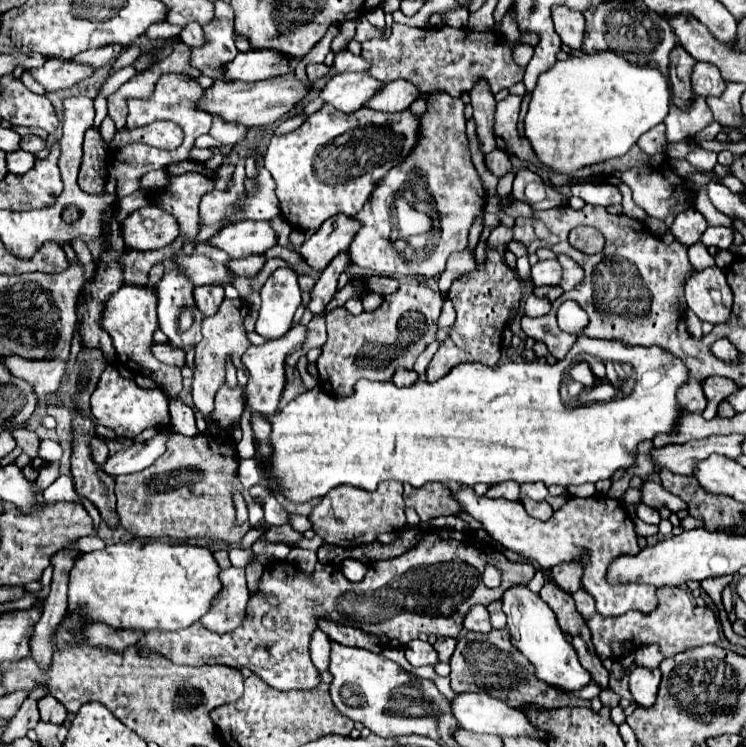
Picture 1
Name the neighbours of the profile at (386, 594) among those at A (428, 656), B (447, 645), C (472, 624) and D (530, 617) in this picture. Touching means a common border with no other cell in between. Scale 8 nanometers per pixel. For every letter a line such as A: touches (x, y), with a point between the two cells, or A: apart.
A: touches (409, 641)
B: touches (447, 636)
C: touches (469, 611)
D: touches (510, 586)

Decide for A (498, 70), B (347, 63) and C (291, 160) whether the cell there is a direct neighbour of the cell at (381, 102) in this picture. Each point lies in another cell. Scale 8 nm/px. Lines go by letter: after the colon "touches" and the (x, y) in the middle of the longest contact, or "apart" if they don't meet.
A: touches (406, 81)
B: apart
C: touches (383, 111)

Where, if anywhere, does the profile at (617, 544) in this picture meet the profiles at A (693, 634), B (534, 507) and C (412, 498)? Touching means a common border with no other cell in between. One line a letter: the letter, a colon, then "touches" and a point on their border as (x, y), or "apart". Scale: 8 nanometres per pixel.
A: touches (624, 612)
B: touches (533, 516)
C: touches (454, 500)

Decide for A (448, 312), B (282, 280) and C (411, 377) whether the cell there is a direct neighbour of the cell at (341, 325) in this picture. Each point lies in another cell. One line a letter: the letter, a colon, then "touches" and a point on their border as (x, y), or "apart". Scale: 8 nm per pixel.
A: touches (440, 314)
B: apart
C: touches (399, 369)

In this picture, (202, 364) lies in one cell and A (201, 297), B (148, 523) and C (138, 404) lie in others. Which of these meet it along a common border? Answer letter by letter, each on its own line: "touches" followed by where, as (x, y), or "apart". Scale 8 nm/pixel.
A: touches (216, 312)
B: touches (214, 399)
C: apart

